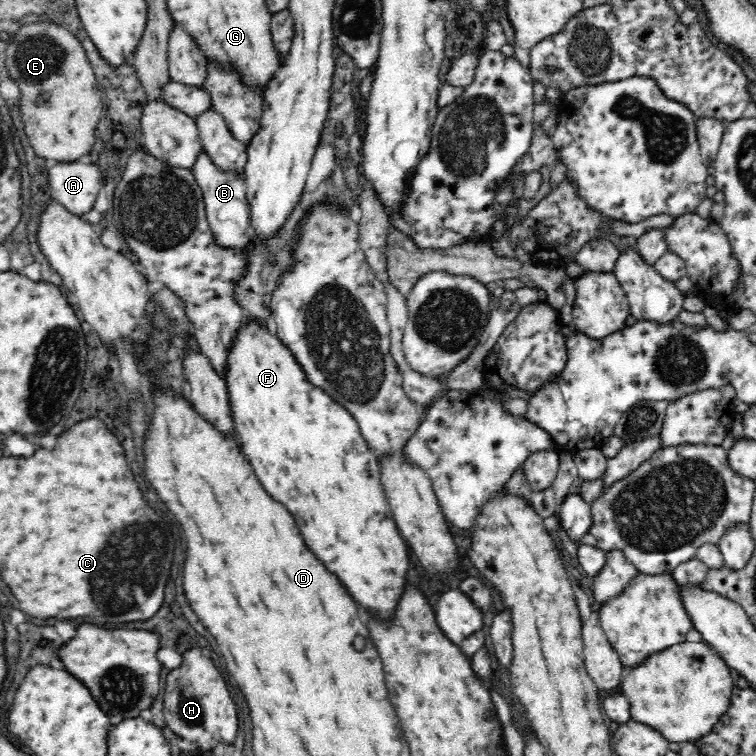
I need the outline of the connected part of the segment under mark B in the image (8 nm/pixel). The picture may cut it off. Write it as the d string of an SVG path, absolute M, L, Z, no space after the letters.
M201 150L192 168L197 185L202 189L206 218L215 243L224 248L245 248L251 240L251 208L249 207L243 172L224 172Z

